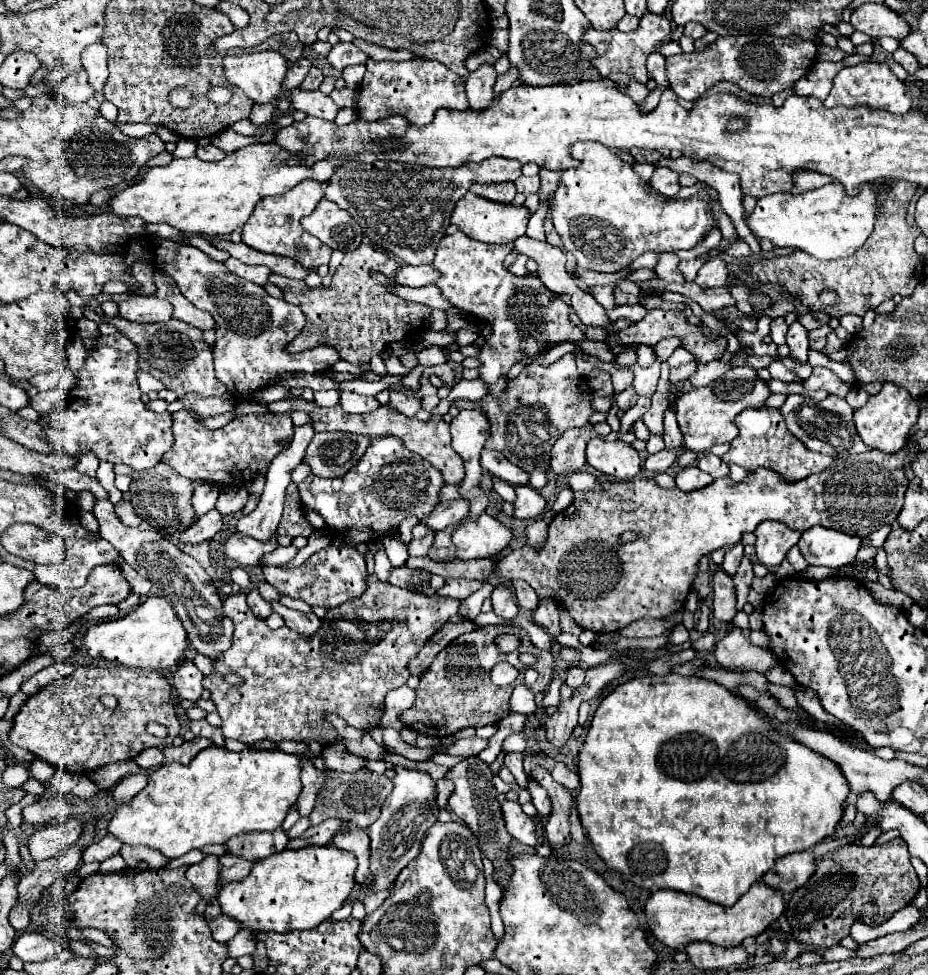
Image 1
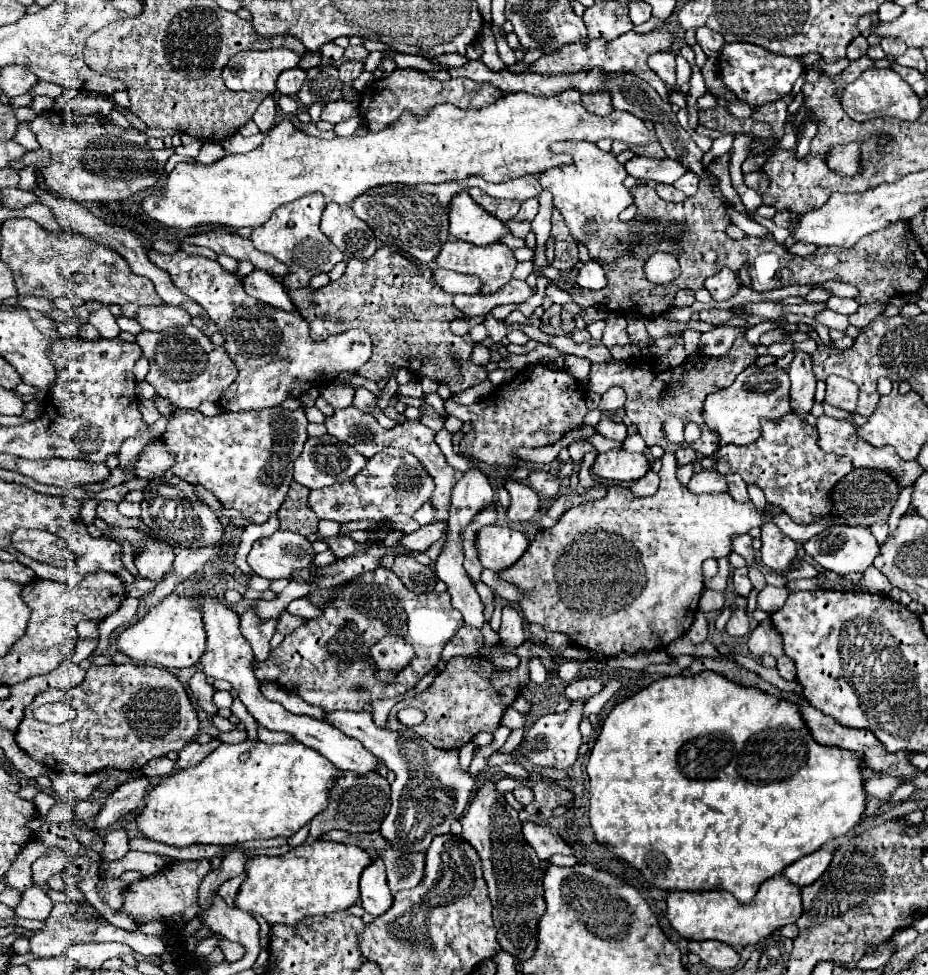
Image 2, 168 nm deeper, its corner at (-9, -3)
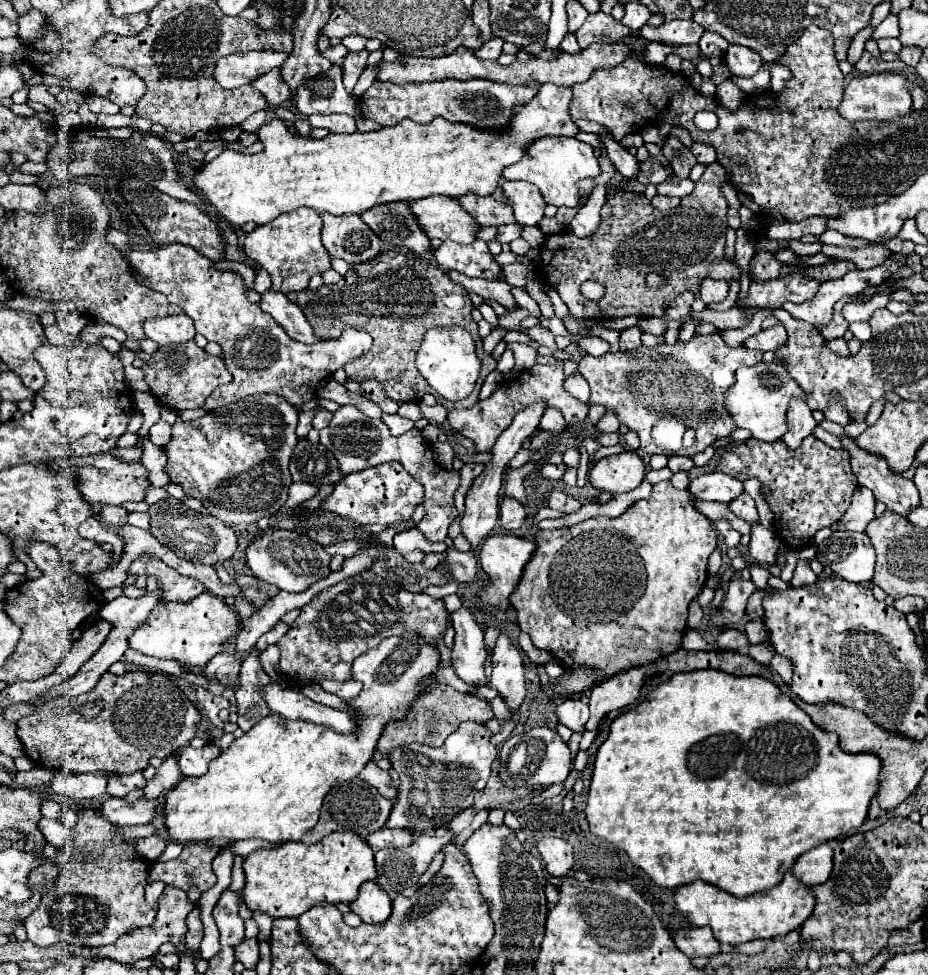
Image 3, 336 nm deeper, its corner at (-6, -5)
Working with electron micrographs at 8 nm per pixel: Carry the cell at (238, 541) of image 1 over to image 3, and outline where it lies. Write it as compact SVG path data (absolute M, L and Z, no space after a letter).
M283 528L263 534L255 542L251 542L247 548L245 560L247 560L247 566L253 572L253 576L257 576L259 580L265 580L269 584L275 584L287 592L305 590L311 582L315 582L315 578L325 578L331 572L331 568L329 568L331 556L323 550L321 544L317 544L315 540L311 540L305 534L299 534L293 530L283 530Z

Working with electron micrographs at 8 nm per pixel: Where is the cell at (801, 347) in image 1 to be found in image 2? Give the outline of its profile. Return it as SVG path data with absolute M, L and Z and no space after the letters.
M796 352L788 374L792 382L792 392L790 392L792 412L802 422L806 422L806 416L810 414L814 404L814 390L816 390L816 378L812 374L810 356L806 352Z

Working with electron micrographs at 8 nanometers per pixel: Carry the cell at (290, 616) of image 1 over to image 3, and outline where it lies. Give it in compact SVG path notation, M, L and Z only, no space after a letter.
M279 622L279 626L275 626L273 630L269 630L267 634L263 634L263 636L257 640L257 644L255 644L257 650L263 652L269 644L277 644L277 642L287 634L287 632L289 632L289 626L287 626L285 622Z

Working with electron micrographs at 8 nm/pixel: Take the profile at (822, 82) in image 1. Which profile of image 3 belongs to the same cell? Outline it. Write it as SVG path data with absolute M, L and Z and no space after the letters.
M863 52L863 56L859 58L859 62L855 64L855 72L857 74L875 74L875 72L901 72L905 68L903 62L893 60L893 62L885 62L881 58L873 58L869 52Z

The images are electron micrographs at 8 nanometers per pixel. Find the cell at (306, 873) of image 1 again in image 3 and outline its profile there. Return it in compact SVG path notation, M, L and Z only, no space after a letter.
M329 834L317 844L303 844L303 842L285 842L279 844L273 850L255 850L251 852L245 862L245 888L243 888L243 900L249 910L269 914L271 918L299 918L303 912L307 912L313 906L319 904L341 904L341 902L353 902L359 886L367 880L375 880L375 862L373 862L373 850L367 846L367 842L357 834Z

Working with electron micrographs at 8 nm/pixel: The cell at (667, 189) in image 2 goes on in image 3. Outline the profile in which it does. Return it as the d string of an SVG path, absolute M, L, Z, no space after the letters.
M657 194L657 196L651 200L651 204L653 204L655 208L659 208L659 210L671 210L671 208L675 208L679 202L681 202L679 198L669 198L669 196L661 196L661 194Z

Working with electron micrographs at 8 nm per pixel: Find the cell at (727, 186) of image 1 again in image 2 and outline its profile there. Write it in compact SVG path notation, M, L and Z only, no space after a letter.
M632 156L624 164L624 168L634 178L664 182L664 184L672 184L686 172L686 168L678 160L670 160L670 158L658 160L658 158L646 158L646 156Z

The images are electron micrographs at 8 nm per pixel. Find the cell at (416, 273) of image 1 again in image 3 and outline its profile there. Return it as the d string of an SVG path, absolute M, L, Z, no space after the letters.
M449 270L447 274L449 274L449 278L451 278L455 284L463 286L469 294L473 294L473 292L475 292L475 294L479 294L481 298L497 300L499 304L503 304L503 306L507 306L507 308L511 308L511 310L515 310L515 308L517 308L517 306L515 306L513 296L511 296L509 284L507 284L507 282L503 282L503 280L469 278L469 276L459 274L459 272L455 272L455 270Z

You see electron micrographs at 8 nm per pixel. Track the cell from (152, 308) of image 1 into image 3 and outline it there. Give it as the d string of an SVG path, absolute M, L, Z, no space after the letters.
M187 314L151 318L143 324L143 328L145 328L145 336L155 340L159 346L187 342L195 336L195 326Z

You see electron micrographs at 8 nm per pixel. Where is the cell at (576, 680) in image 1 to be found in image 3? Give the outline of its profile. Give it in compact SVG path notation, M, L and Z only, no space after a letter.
M583 694L565 696L557 706L557 718L561 724L571 728L573 732L585 732L585 722L589 718L589 704Z

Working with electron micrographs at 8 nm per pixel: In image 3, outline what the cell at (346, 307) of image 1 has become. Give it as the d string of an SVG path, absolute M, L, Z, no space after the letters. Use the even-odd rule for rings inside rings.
M409 250L381 252L373 260L353 266L337 284L325 284L319 290L307 288L303 292L291 294L291 298L303 310L317 338L321 340L337 338L347 328L365 330L373 336L369 362L366 356L361 356L345 364L343 369L347 378L355 382L365 382L367 378L379 380L385 394L395 402L419 402L426 393L431 393L436 397L437 403L447 410L471 408L479 401L483 380L497 366L495 360L484 351L482 340L477 334L477 322L471 318L473 306L469 294L465 290L459 290L459 286L451 286L447 272L435 266L435 262L415 258L415 254L411 254ZM361 296L369 296L369 300L363 300ZM437 326L459 326L467 330L475 341L477 356L481 360L481 374L471 395L462 401L451 402L443 399L425 382L415 366L415 354L423 342L423 334Z

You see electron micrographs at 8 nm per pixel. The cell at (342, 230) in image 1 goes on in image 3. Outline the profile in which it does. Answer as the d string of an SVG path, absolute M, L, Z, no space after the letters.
M329 212L321 214L323 230L321 238L327 252L333 258L343 258L351 264L359 264L375 258L381 252L381 240L365 222L355 214L333 216Z

